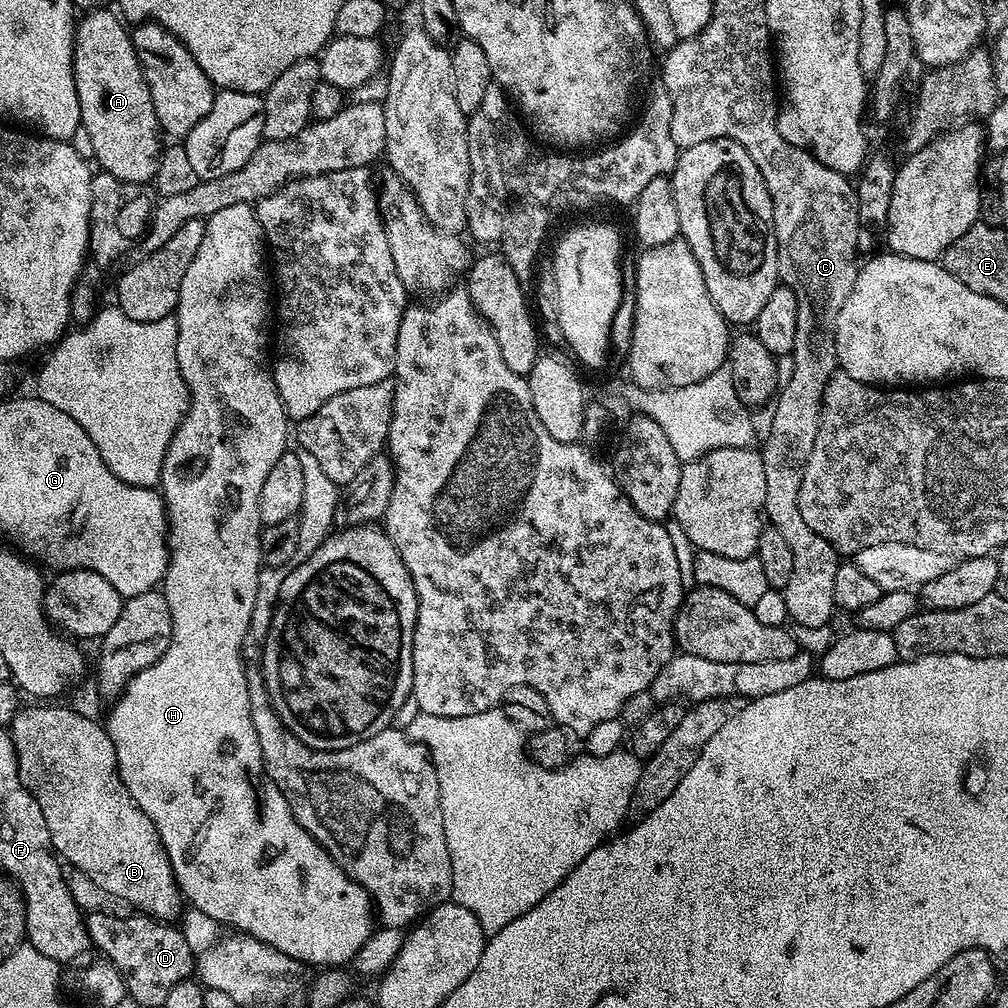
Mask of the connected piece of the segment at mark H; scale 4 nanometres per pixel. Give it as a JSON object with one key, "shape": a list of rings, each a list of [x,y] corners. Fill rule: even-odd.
{"shape":[[[239,204],[226,206],[226,210],[218,210],[218,214],[209,216],[204,221],[202,246],[198,246],[198,254],[194,254],[194,262],[190,262],[186,270],[186,278],[182,278],[182,290],[174,313],[178,326],[178,350],[176,351],[178,370],[188,387],[189,406],[166,450],[158,485],[158,491],[164,498],[164,508],[168,512],[168,569],[162,581],[162,591],[172,615],[172,641],[166,654],[162,654],[158,662],[154,662],[137,676],[128,679],[128,685],[123,692],[115,697],[113,704],[116,705],[108,712],[106,727],[110,734],[110,742],[114,742],[116,765],[122,782],[130,798],[134,798],[134,802],[142,810],[142,814],[146,814],[146,818],[154,822],[154,830],[158,830],[158,838],[170,858],[181,897],[191,907],[202,910],[202,914],[206,914],[217,924],[221,926],[233,924],[236,927],[233,929],[237,933],[247,934],[260,940],[274,950],[288,955],[290,959],[299,960],[304,966],[309,964],[344,966],[347,965],[347,960],[348,963],[355,961],[358,950],[362,950],[362,946],[372,936],[374,931],[372,897],[363,886],[347,876],[332,861],[328,851],[296,821],[282,790],[278,790],[278,786],[265,772],[262,750],[258,746],[258,734],[254,734],[254,722],[248,713],[250,694],[246,663],[244,664],[243,658],[240,657],[240,647],[243,646],[244,639],[249,639],[250,636],[254,602],[258,594],[258,578],[262,567],[260,559],[262,482],[266,482],[270,469],[278,463],[278,458],[282,458],[282,454],[290,444],[290,421],[284,412],[282,398],[278,394],[278,386],[272,377],[269,361],[267,359],[264,361],[264,351],[267,348],[269,351],[270,348],[270,309],[273,304],[274,300],[270,295],[270,264],[266,259],[266,241],[262,226],[256,217],[255,207],[251,204]]]}

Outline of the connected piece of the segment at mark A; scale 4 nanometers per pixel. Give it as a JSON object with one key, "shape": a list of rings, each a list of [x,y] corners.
{"shape":[[[93,8],[87,14],[81,15],[84,16],[81,20],[79,17],[74,28],[72,69],[74,86],[78,90],[80,126],[83,135],[88,135],[88,144],[92,147],[92,152],[103,171],[114,174],[114,178],[122,178],[122,182],[148,184],[156,179],[162,151],[160,123],[154,114],[150,86],[146,86],[146,78],[142,74],[142,66],[132,45],[129,29],[125,21],[115,11],[113,12],[108,8]]]}

